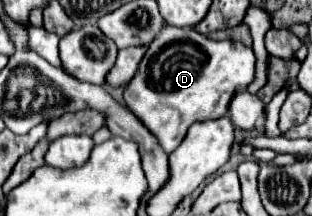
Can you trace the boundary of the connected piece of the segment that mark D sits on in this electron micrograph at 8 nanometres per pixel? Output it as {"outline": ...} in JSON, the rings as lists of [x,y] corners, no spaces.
{"outline":[[[164,27],[158,37],[150,43],[136,75],[132,77],[124,99],[128,103],[128,109],[134,111],[134,115],[158,137],[160,145],[166,149],[166,153],[172,153],[184,139],[188,127],[196,121],[206,119],[218,119],[228,113],[228,105],[232,97],[238,91],[248,89],[248,85],[254,81],[256,75],[256,55],[252,47],[246,47],[240,41],[224,39],[214,41],[192,27]]]}

